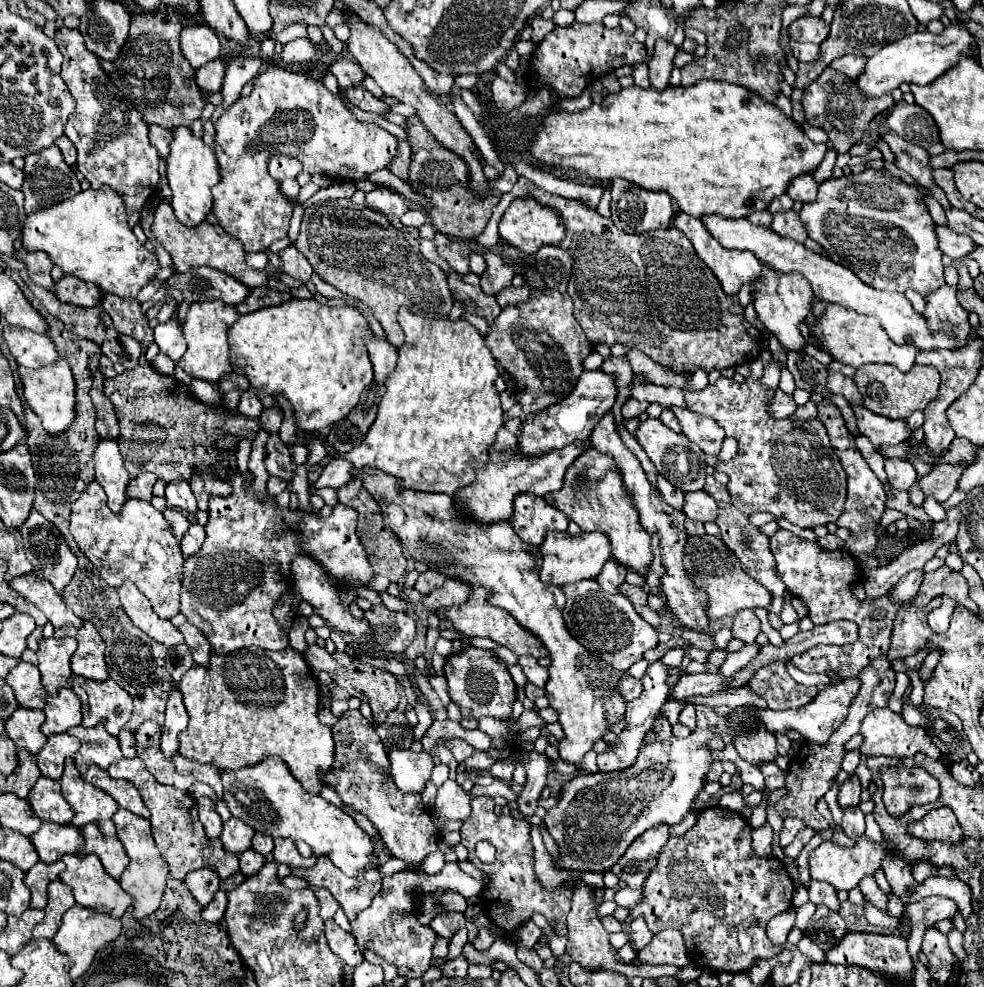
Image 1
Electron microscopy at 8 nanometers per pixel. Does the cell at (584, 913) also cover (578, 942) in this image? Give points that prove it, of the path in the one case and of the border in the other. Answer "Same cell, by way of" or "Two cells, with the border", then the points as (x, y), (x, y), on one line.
Same cell, by way of (583, 928)

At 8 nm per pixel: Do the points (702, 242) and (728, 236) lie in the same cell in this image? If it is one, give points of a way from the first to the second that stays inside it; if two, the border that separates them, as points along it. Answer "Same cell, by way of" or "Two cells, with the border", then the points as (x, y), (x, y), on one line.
Two cells, with the border (701, 219), (709, 234), (716, 238), (723, 248), (752, 252), (764, 266)

